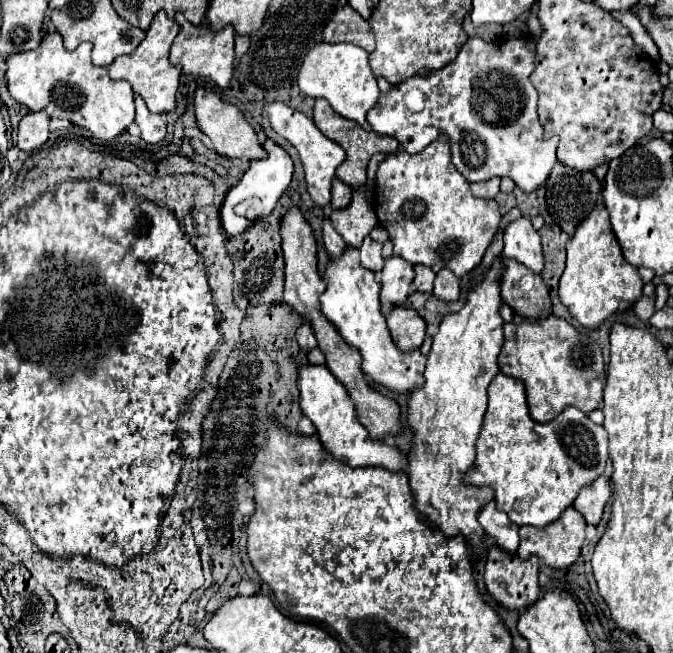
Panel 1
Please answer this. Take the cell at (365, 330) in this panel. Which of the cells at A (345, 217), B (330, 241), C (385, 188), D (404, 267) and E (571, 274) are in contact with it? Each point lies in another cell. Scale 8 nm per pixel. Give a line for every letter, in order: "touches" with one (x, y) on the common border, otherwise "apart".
A: touches (353, 246)
B: touches (340, 255)
C: apart
D: touches (380, 289)
E: apart

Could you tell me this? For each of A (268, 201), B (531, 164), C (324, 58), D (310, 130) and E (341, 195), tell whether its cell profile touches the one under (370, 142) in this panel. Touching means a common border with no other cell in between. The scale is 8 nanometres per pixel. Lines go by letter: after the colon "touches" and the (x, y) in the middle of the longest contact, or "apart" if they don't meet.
A: apart
B: touches (390, 136)
C: touches (337, 112)
D: touches (331, 141)
E: touches (344, 183)

